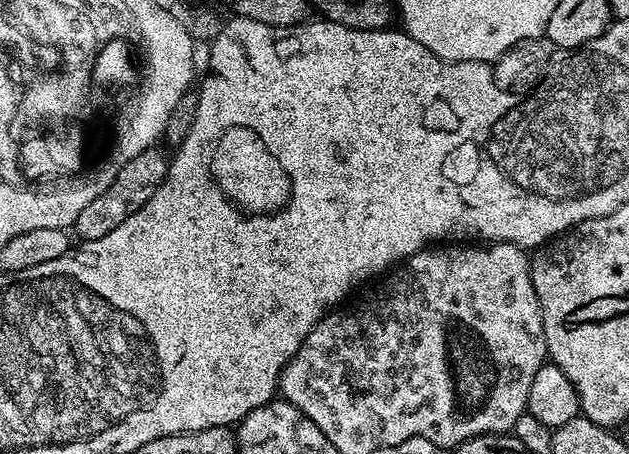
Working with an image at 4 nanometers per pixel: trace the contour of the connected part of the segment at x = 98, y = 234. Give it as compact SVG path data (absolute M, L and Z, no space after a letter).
M160 147L144 149L138 155L134 155L129 162L126 162L117 177L106 191L102 191L96 199L91 200L82 211L78 213L77 221L74 226L74 232L80 236L81 242L102 239L102 235L110 235L118 223L122 223L130 215L134 215L142 208L147 201L154 195L154 191L168 176L169 158L164 157Z

